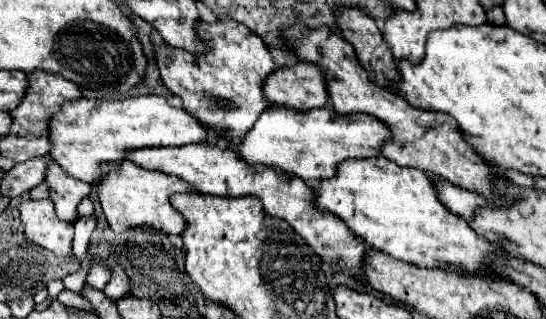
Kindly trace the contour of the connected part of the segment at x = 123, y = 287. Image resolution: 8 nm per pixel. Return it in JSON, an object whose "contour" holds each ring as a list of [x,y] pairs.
{"contour":[[[115,266],[113,274],[111,274],[111,280],[109,280],[109,284],[105,286],[103,292],[105,292],[107,298],[119,300],[119,298],[123,298],[123,296],[129,294],[129,288],[131,288],[131,282],[129,282],[127,274],[123,272],[121,266]]]}

